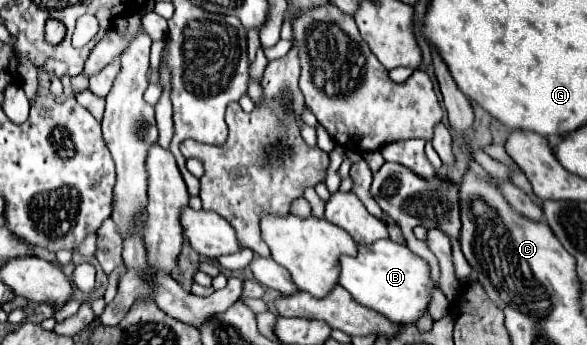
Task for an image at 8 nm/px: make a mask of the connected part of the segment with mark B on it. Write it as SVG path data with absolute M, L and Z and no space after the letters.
M381 239L373 245L359 245L357 257L341 257L339 283L357 303L399 325L415 325L419 317L429 311L431 291L437 287L431 279L427 261L415 255L407 245L399 245L391 239Z

